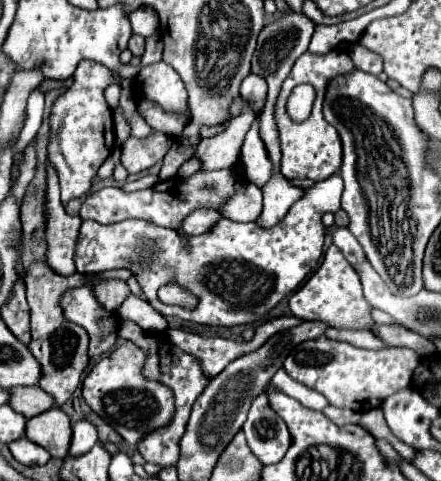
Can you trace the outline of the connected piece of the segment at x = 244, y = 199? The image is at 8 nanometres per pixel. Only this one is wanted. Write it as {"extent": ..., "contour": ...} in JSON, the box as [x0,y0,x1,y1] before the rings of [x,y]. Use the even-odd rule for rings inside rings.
{"extent":[218,181,262,221],"contour":[[[246,181],[218,211],[222,217],[232,221],[256,221],[262,211],[262,191]]]}

